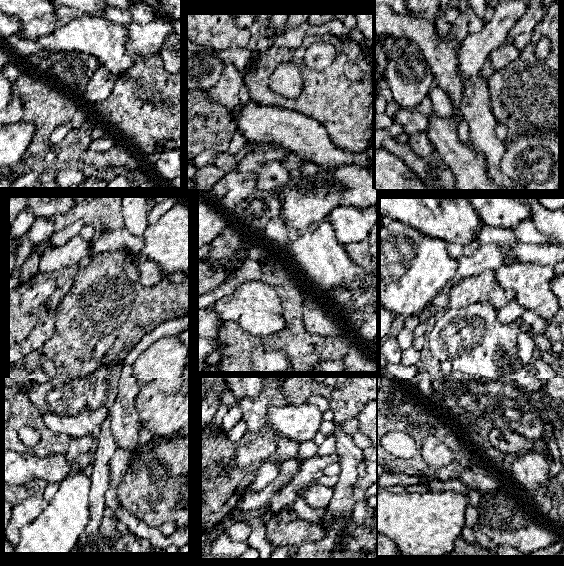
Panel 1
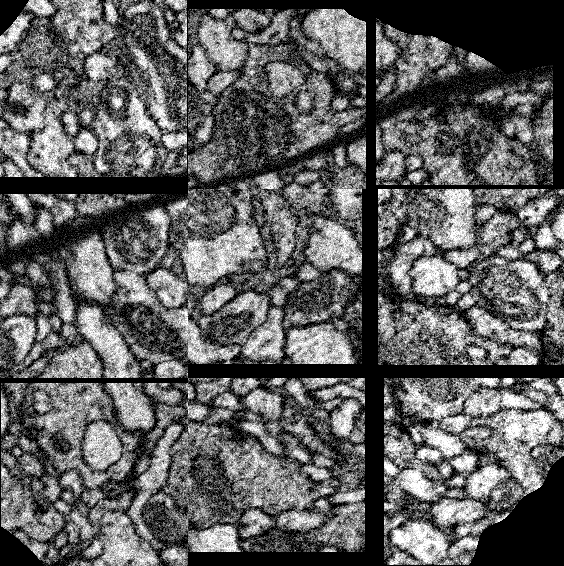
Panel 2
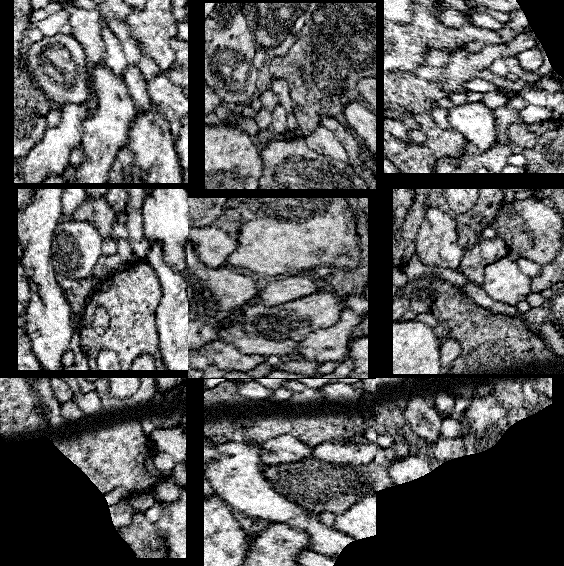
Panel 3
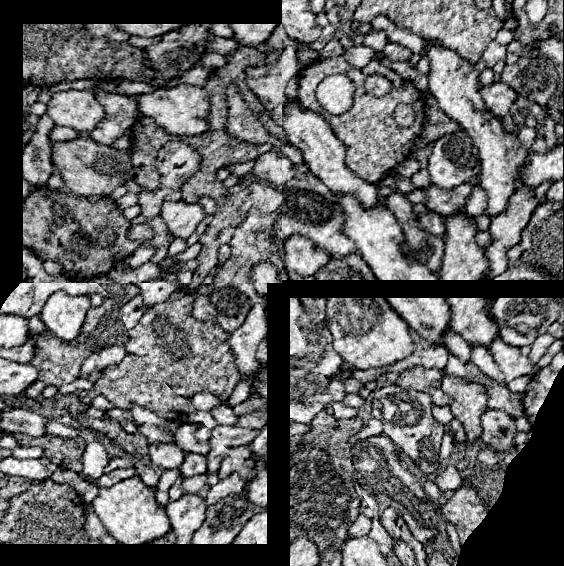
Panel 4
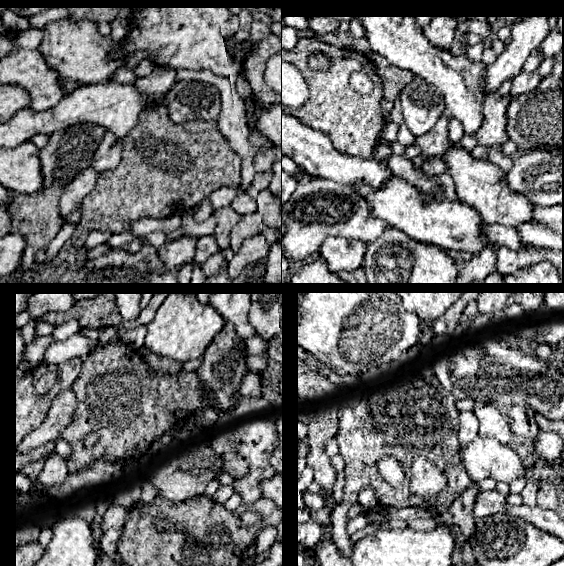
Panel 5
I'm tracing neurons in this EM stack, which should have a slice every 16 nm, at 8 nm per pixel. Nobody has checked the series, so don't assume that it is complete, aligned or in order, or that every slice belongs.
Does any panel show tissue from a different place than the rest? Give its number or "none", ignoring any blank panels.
none

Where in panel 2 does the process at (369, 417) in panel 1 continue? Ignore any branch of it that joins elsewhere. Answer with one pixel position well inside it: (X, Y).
(255, 128)

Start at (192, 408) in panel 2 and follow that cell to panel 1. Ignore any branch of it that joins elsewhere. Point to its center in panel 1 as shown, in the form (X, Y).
(206, 159)

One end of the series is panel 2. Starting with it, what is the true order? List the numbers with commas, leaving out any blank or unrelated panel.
2, 5, 4, 3, 1

